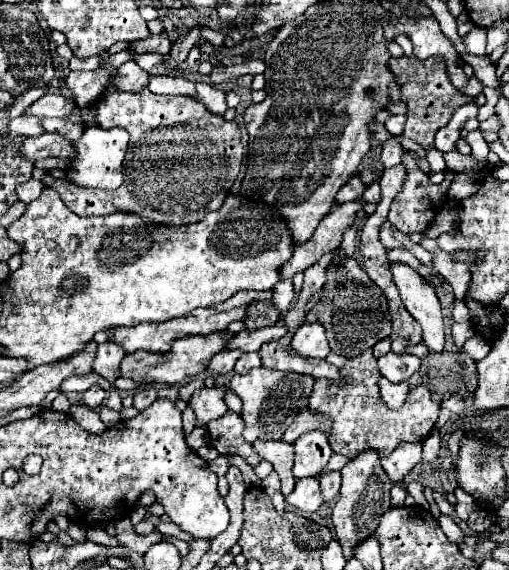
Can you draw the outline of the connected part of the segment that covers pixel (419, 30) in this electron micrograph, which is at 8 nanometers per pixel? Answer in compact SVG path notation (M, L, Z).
M429 16L429 18L399 18L399 26L401 32L405 36L409 36L409 40L413 42L413 54L421 60L429 58L429 56L443 56L447 62L447 70L449 70L449 78L453 82L455 88L463 88L467 86L467 76L463 72L463 68L457 64L457 50L451 44L451 40L445 38L445 34L439 28L439 22Z

